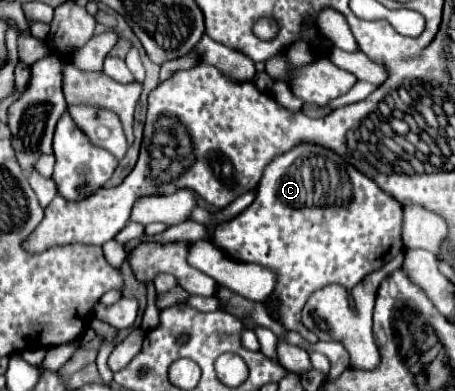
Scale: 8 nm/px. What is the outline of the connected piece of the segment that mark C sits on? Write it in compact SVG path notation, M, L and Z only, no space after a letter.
M302 142L288 152L276 156L266 168L258 182L256 200L234 220L224 220L214 232L214 242L222 246L232 258L238 256L242 262L254 262L278 272L278 286L272 292L280 300L278 318L284 328L302 334L308 342L318 342L318 336L310 332L302 320L300 312L308 296L328 284L340 284L352 288L370 274L374 268L384 266L402 248L402 206L400 202L384 192L372 178L358 172L340 154L330 148Z

